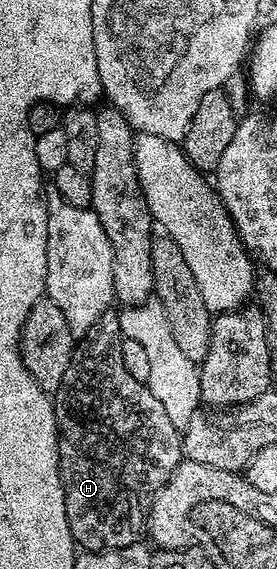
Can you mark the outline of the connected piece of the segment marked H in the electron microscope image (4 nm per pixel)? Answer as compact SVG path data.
M111 310L100 314L96 322L92 325L92 330L88 330L74 345L74 352L70 355L70 365L68 370L64 370L64 382L60 382L57 392L53 393L54 413L56 414L56 426L58 427L58 461L62 471L62 485L64 486L64 506L66 507L66 517L68 526L72 530L72 538L79 549L88 552L103 552L113 548L123 548L139 543L147 535L150 522L150 507L158 497L158 492L172 478L172 474L178 469L179 464L184 459L182 451L182 437L180 429L168 419L164 406L152 394L152 390L146 387L143 381L132 378L128 370L124 370L124 358L122 357L122 331L120 330L120 320L118 312Z

